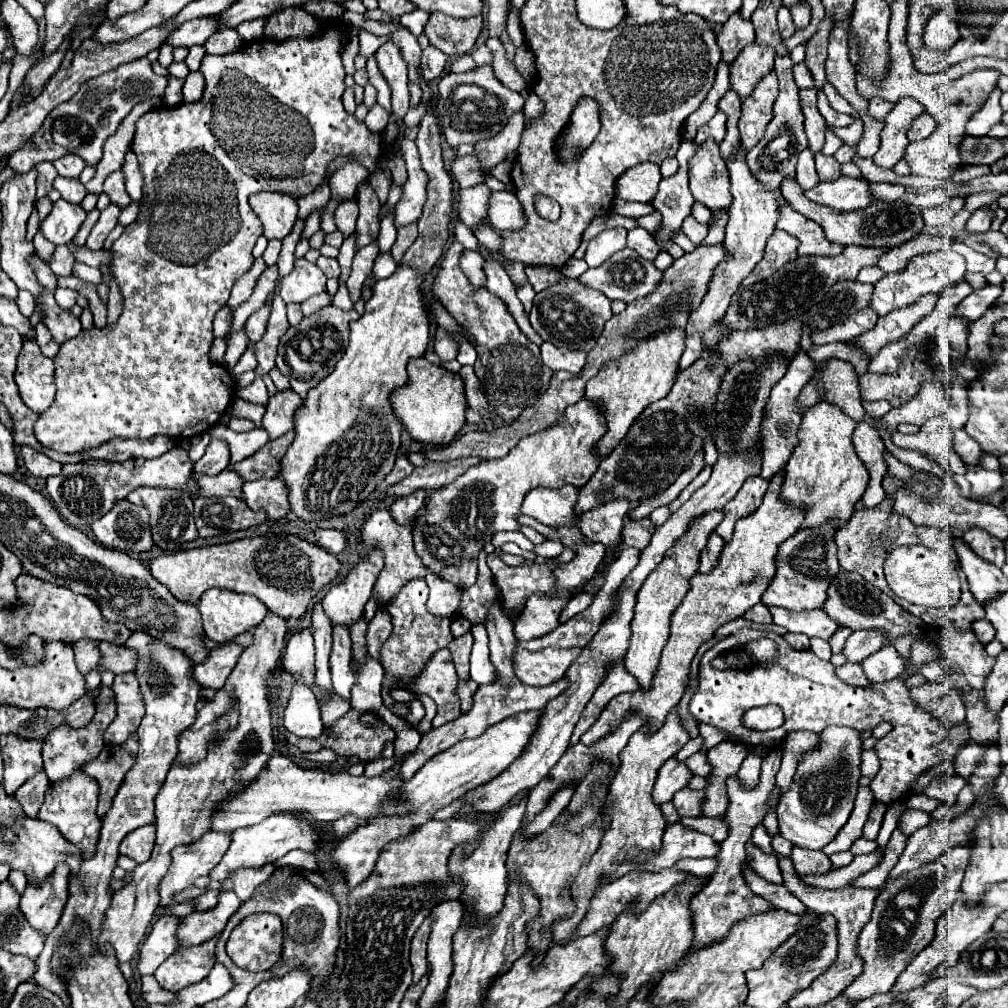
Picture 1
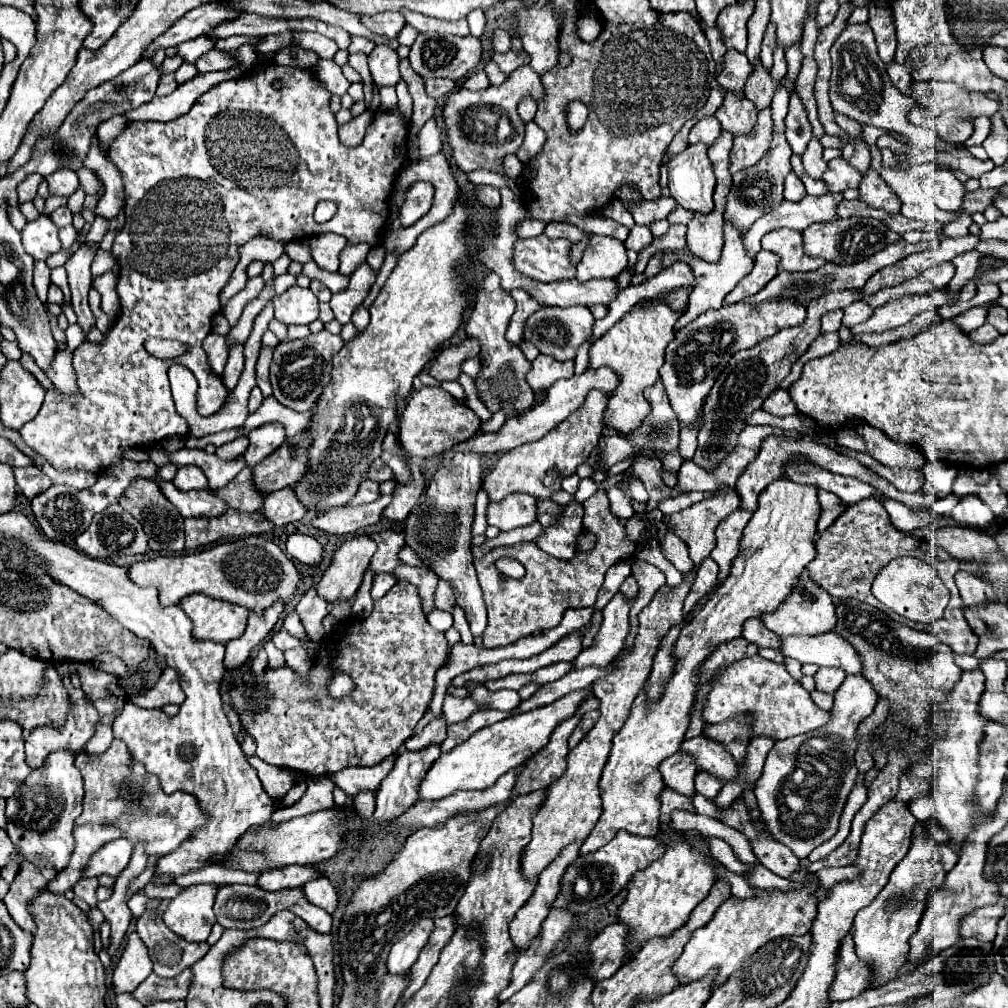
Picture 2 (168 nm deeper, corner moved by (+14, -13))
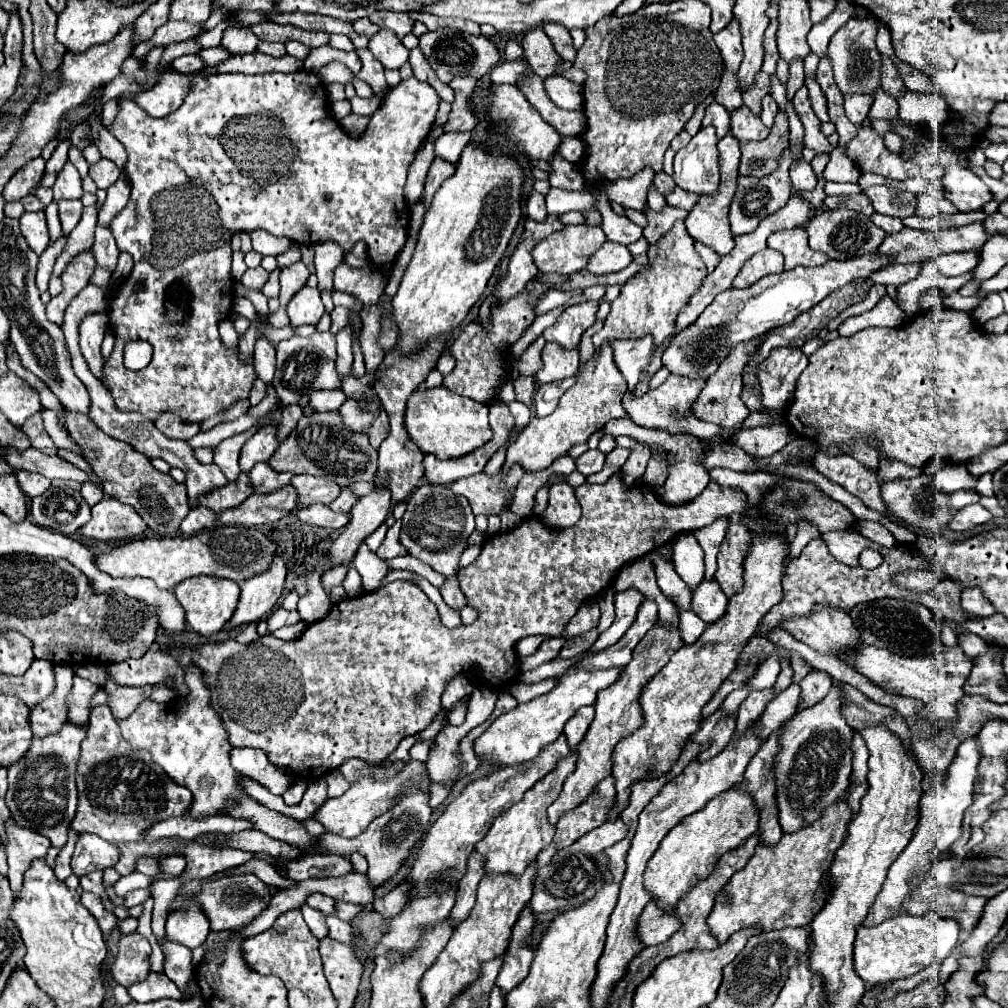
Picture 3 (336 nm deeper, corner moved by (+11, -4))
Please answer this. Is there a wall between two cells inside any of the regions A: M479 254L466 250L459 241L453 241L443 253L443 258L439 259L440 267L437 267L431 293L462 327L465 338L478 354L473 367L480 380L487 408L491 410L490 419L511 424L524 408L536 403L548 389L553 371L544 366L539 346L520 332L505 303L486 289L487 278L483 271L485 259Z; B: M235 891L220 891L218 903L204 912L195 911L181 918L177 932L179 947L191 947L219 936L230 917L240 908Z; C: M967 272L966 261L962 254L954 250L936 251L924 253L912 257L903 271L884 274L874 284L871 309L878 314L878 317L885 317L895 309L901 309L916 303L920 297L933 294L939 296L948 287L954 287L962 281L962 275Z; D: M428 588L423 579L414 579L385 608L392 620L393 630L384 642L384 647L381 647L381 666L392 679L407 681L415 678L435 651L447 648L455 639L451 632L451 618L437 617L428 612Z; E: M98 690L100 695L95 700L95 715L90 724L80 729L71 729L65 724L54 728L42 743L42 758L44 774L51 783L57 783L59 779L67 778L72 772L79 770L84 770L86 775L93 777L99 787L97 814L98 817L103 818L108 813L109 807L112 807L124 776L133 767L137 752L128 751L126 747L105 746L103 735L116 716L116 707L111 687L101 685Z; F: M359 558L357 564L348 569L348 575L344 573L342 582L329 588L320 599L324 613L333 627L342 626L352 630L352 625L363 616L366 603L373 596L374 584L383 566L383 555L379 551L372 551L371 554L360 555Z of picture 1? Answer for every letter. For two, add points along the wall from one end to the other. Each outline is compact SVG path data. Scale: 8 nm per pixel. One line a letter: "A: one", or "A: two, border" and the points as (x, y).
A: two, border (464, 248), (457, 264), (473, 286), (484, 286)
B: one
C: one
D: one
E: two, border (104, 745), (100, 752), (82, 767), (83, 769)
F: one

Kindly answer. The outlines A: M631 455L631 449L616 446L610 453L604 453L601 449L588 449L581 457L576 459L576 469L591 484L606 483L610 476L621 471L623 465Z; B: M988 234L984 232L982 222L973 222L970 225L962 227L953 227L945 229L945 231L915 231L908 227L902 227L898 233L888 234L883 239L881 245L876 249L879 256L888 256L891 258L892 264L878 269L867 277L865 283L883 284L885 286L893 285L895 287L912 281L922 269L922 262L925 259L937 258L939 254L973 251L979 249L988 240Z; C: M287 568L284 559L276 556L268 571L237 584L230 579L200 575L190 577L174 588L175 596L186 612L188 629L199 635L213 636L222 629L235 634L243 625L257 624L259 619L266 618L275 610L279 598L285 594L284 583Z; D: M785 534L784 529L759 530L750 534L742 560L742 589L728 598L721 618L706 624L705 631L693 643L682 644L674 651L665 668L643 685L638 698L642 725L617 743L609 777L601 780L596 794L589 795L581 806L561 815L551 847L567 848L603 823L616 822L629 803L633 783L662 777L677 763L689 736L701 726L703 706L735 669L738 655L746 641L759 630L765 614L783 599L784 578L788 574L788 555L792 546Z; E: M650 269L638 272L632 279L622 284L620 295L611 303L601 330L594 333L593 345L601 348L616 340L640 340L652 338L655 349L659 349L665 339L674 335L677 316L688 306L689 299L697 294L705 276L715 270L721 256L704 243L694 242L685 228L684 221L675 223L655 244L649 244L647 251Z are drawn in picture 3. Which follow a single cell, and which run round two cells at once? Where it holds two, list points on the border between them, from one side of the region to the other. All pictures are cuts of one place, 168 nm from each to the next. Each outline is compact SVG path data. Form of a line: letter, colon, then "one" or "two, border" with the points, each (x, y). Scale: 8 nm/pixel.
A: two, border (608, 454), (602, 467), (587, 477)
B: two, border (921, 262), (909, 261), (892, 264)
C: two, border (240, 584), (240, 596), (236, 603), (236, 608), (223, 626), (224, 628)
D: two, border (609, 774), (613, 777), (614, 797), (605, 814), (606, 821)
E: two, border (694, 242), (694, 251), (707, 273)

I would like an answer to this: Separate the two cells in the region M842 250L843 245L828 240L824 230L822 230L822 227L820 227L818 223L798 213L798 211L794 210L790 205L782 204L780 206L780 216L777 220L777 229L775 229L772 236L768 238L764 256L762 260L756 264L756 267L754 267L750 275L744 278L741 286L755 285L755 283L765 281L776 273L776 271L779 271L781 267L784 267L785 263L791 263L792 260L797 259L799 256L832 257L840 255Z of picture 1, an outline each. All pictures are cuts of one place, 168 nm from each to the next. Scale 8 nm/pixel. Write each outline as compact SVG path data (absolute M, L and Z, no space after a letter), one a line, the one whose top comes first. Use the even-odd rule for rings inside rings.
M790 205L780 206L777 228L796 237L799 242L797 249L799 256L832 257L840 255L843 250L843 245L826 238L824 230L818 223L798 213Z
M775 229L772 236L768 238L762 260L756 264L750 275L744 278L741 286L755 285L770 278L784 267L785 263L791 263L799 257L798 246L796 237L789 235L787 231Z

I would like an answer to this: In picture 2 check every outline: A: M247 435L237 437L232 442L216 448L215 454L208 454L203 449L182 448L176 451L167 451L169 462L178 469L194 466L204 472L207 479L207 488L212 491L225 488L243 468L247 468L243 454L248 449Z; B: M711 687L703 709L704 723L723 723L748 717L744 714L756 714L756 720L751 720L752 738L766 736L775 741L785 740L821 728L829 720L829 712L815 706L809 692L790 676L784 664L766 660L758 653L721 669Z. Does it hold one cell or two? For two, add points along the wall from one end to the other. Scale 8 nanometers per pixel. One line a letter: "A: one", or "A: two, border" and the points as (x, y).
A: two, border (214, 455), (227, 460), (235, 459), (238, 456), (242, 457)
B: one

